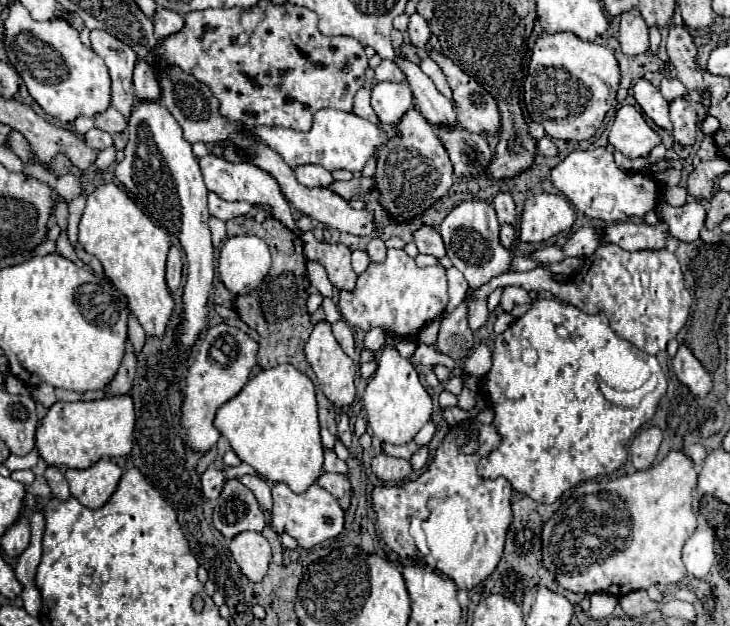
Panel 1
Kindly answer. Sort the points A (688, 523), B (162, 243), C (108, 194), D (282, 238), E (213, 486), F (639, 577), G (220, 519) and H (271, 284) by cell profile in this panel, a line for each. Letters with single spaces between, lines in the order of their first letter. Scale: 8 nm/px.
A F
B C
D H
E
G

